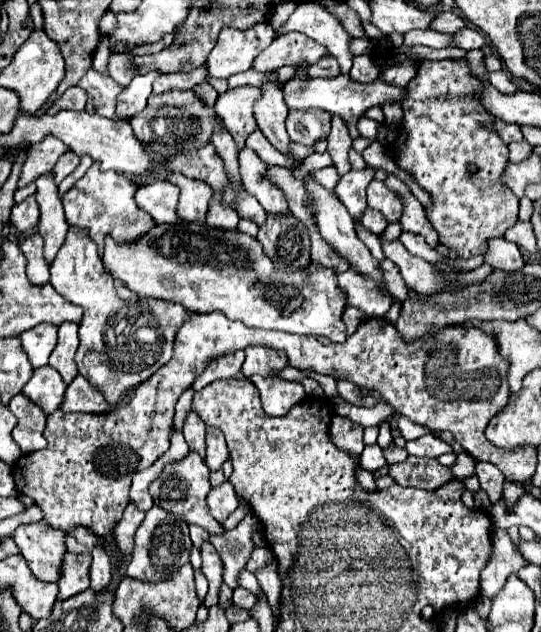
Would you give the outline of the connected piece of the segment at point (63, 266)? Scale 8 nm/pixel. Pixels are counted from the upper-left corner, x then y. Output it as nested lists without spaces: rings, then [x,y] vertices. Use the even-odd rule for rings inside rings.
[[[80,227],[68,229],[64,245],[50,263],[50,283],[56,291],[60,291],[60,295],[76,305],[82,305],[84,309],[80,323],[80,347],[76,351],[78,373],[84,375],[110,405],[116,405],[130,387],[144,383],[152,371],[158,371],[158,367],[172,357],[176,333],[190,319],[186,307],[170,301],[132,299],[134,307],[130,309],[130,301],[118,299],[114,281],[104,271],[96,243],[90,239],[88,231]],[[110,299],[114,299],[112,305]],[[134,323],[144,323],[144,327],[150,327],[150,331],[154,331],[156,323],[156,333],[144,333],[144,329],[132,327]]]

